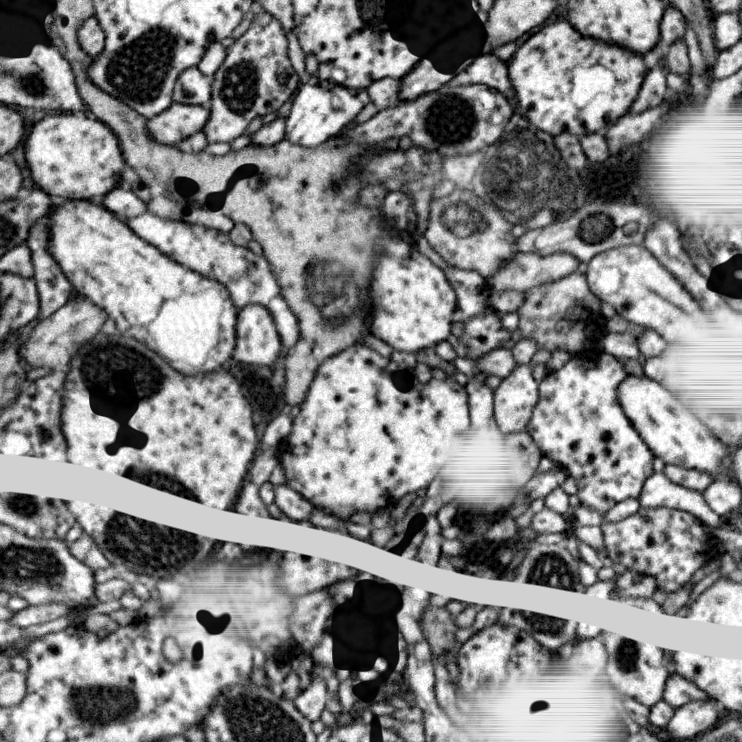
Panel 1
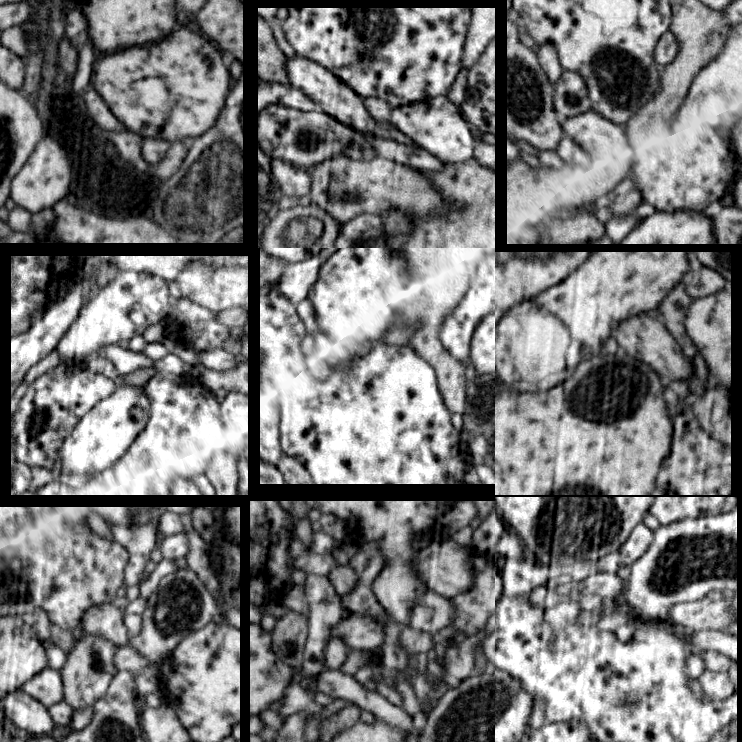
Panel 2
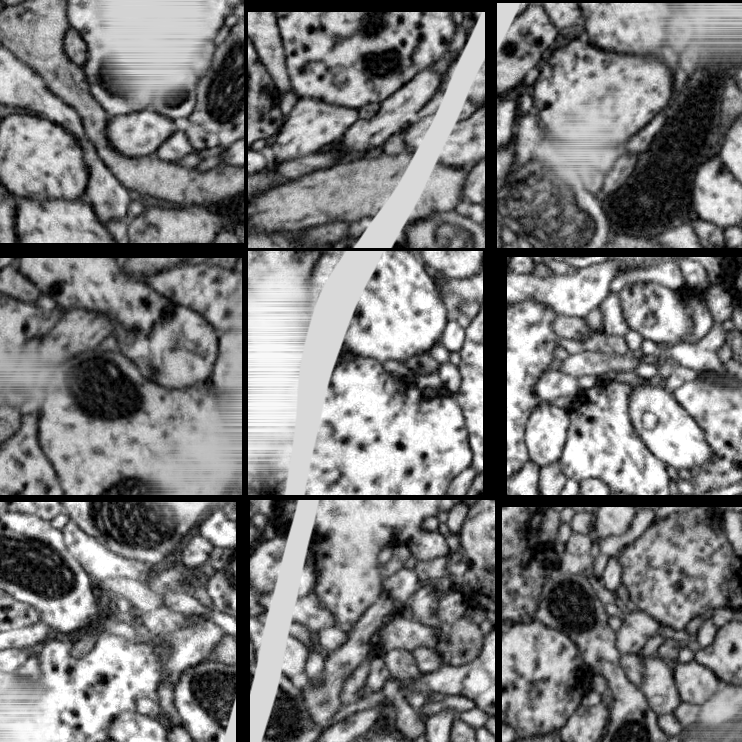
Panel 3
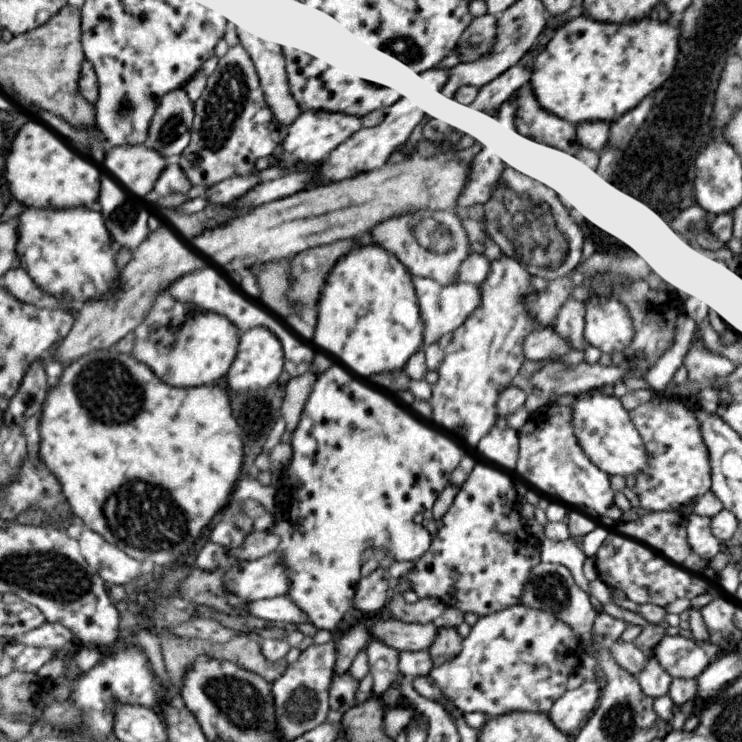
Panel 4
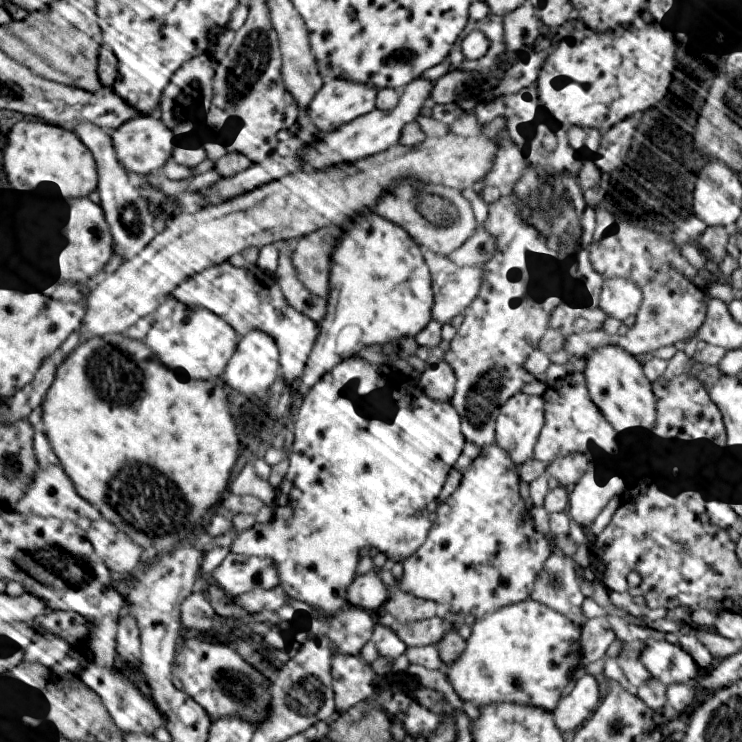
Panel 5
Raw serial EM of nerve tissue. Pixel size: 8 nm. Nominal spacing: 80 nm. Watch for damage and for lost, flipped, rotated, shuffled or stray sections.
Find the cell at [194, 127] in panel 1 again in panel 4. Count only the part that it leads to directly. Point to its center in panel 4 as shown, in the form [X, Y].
[133, 172]

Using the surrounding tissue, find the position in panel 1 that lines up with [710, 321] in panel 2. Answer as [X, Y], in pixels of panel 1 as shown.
[17, 299]

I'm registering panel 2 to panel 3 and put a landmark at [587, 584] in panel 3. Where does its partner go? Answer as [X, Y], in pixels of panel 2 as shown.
[160, 583]

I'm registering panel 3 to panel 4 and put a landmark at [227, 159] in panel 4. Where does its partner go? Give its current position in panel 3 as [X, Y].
[237, 125]

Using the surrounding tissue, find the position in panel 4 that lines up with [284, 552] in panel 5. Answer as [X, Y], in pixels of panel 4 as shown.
[281, 559]

